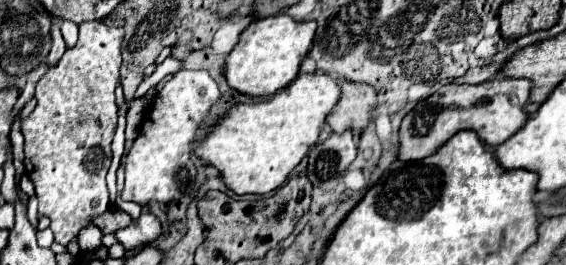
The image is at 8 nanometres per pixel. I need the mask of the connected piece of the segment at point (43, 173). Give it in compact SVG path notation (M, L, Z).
M88 21L80 25L78 43L66 49L58 65L54 65L36 85L36 109L22 123L24 143L24 167L26 175L36 187L38 197L38 217L48 217L50 229L54 231L56 243L68 245L80 229L92 225L92 219L110 209L106 173L112 161L112 137L118 121L118 107L114 101L114 91L120 81L120 45L124 31L120 27L110 27L104 21Z

